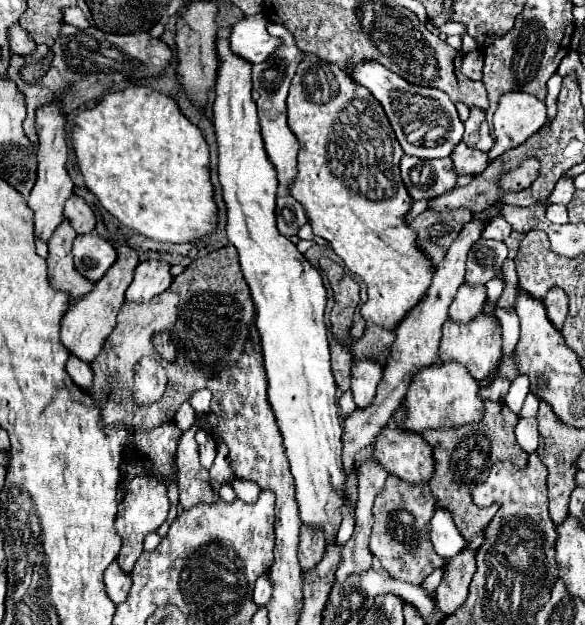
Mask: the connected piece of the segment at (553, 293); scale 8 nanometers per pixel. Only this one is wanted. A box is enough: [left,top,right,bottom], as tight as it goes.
[543,287,569,329]

